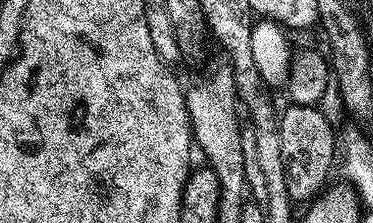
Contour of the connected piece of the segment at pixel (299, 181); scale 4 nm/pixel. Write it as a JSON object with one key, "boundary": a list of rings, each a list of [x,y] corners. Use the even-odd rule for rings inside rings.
{"boundary":[[[290,104],[286,109],[281,109],[277,117],[280,149],[283,154],[284,174],[287,175],[288,192],[294,202],[306,200],[310,202],[319,195],[319,192],[327,185],[326,178],[330,174],[332,164],[336,162],[336,140],[334,144],[335,125],[322,113],[318,106],[300,106]]]}

